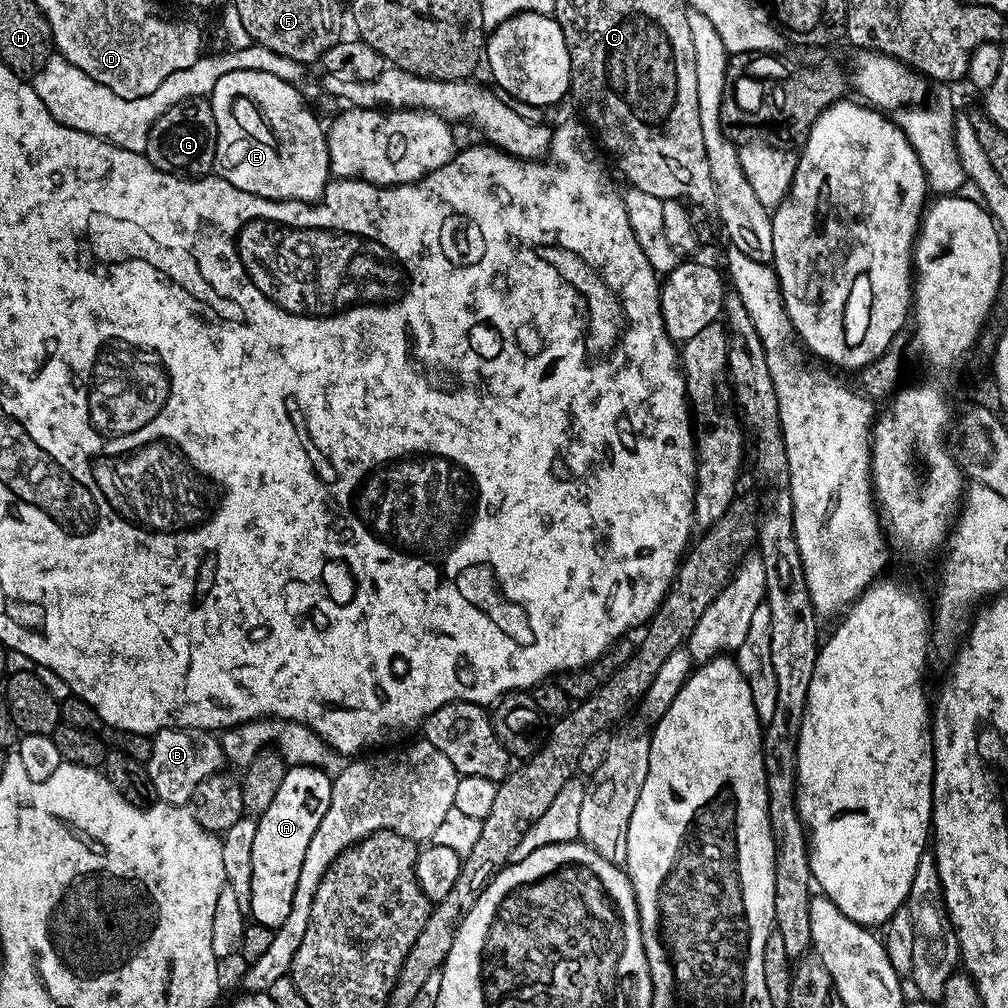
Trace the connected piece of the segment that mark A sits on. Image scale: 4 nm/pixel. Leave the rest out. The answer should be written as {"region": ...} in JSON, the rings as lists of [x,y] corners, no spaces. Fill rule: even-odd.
{"region":[[[297,763],[289,767],[282,778],[282,786],[270,810],[256,820],[254,834],[254,858],[250,878],[250,916],[253,921],[275,930],[286,922],[290,914],[290,902],[294,902],[294,886],[298,886],[298,873],[302,871],[302,858],[306,858],[306,846],[330,806],[330,790],[333,777],[310,764]]]}

